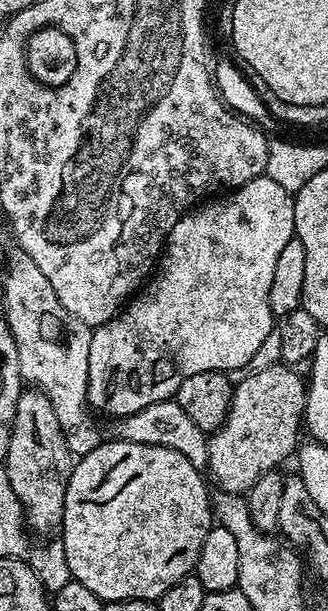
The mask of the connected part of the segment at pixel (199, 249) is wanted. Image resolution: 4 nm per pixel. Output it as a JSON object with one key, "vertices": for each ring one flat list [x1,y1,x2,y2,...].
{"vertices":[[260,177,248,180,248,184,239,186,238,189,223,193,213,200,203,201,195,205,194,209,183,214,182,219,172,228,166,238,166,246,162,250,161,259,153,271,152,277,127,301,126,305,114,317,108,319,102,326,93,327,88,348,88,392,86,401,90,404,91,411,99,415,107,414,110,420,117,420,128,416,132,412,140,412,148,408,148,404,156,404,173,399,177,395,180,384,188,380,188,376,196,376,196,372,231,372,241,366,250,366,256,352,268,340,268,336,275,333,276,315,268,304,268,291,272,289,272,275,276,268,276,260,280,251,288,245,288,240,295,238,294,233,294,194,289,190,280,188,276,180]]}

